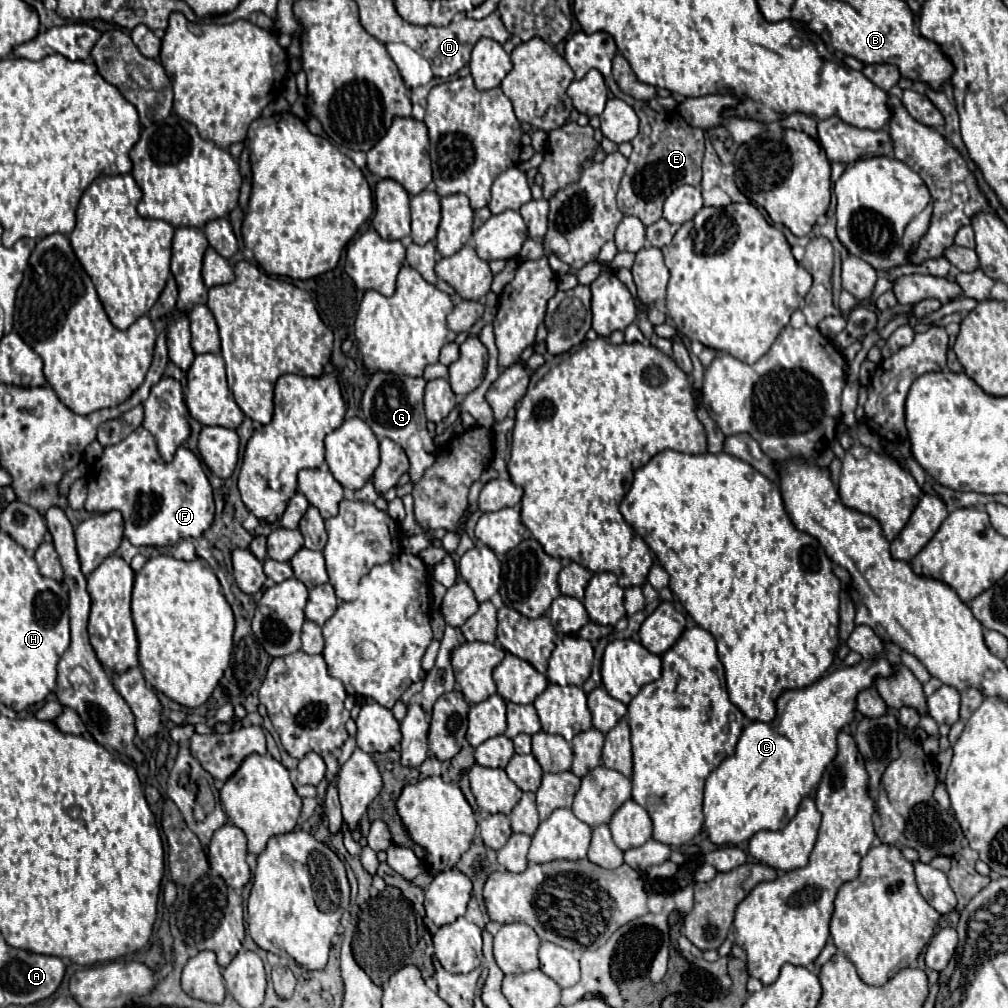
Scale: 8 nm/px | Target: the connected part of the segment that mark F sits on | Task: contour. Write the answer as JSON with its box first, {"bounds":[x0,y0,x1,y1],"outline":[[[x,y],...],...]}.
{"bounds":[85,427,215,547],"outline":[[[143,427],[135,429],[121,443],[107,447],[105,453],[95,461],[93,469],[89,471],[87,483],[89,483],[89,495],[85,501],[85,509],[89,513],[107,513],[111,509],[121,511],[125,519],[125,537],[137,547],[141,545],[171,547],[179,539],[201,537],[213,523],[213,515],[215,515],[213,489],[203,471],[201,461],[187,447],[179,447],[175,459],[171,463],[165,463],[157,453],[153,435]]]}

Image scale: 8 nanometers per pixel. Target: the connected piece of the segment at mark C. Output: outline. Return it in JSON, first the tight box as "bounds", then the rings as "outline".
{"bounds":[705,655,891,847],"outline":[[[887,655],[863,659],[859,665],[837,669],[805,689],[785,691],[777,699],[777,717],[771,723],[749,723],[735,755],[725,759],[705,783],[705,829],[715,847],[741,845],[757,831],[779,831],[793,819],[801,799],[821,781],[825,767],[837,755],[837,733],[853,719],[855,697],[877,675],[891,675]]]}

